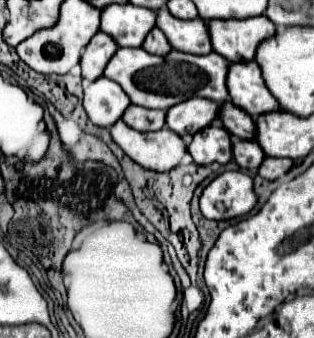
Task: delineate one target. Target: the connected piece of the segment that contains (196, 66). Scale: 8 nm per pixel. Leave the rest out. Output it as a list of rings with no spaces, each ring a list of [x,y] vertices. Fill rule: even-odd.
[[[119,48],[115,58],[109,60],[109,66],[105,68],[105,76],[115,80],[125,90],[125,94],[131,98],[133,104],[143,108],[159,108],[159,110],[167,110],[177,102],[185,102],[195,96],[225,104],[229,100],[227,72],[229,72],[229,60],[217,52],[195,56],[195,54],[171,50],[171,54],[161,58],[145,52],[143,48]]]

